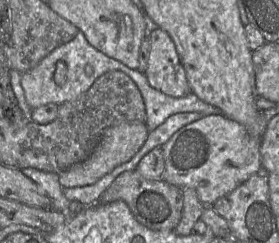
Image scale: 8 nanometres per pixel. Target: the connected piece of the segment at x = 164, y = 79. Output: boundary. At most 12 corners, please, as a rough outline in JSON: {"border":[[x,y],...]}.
{"border":[[149,32],[149,84],[169,96],[191,93],[176,45]]}

